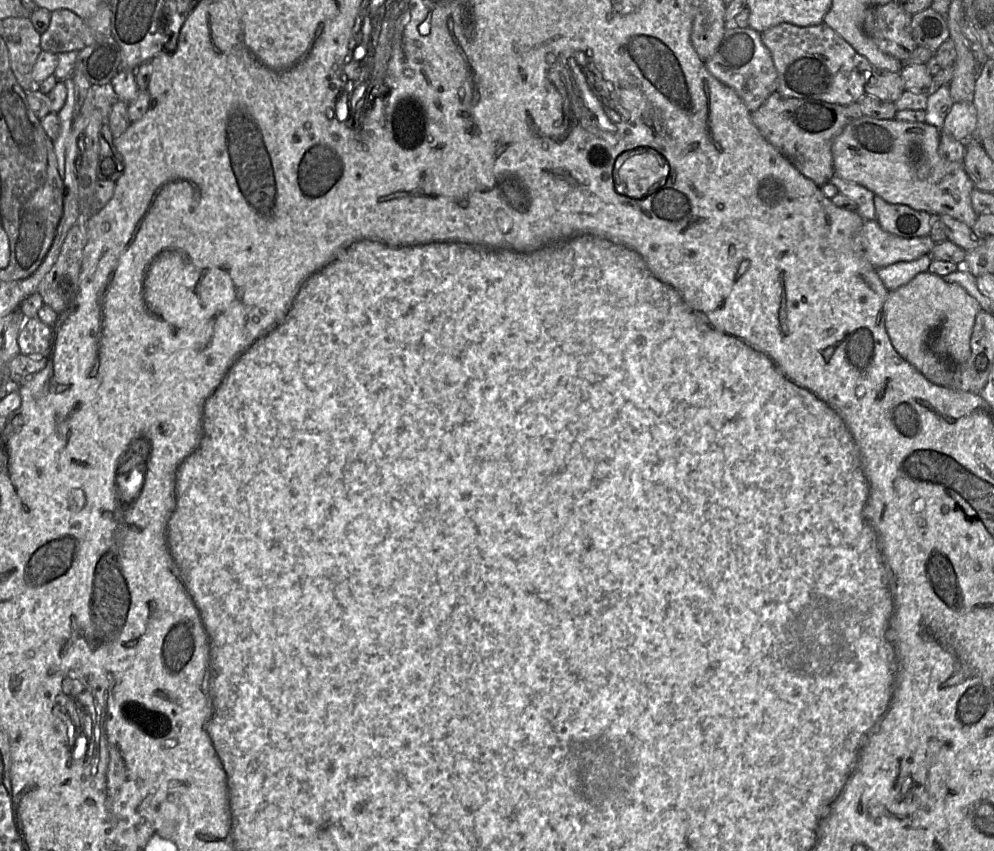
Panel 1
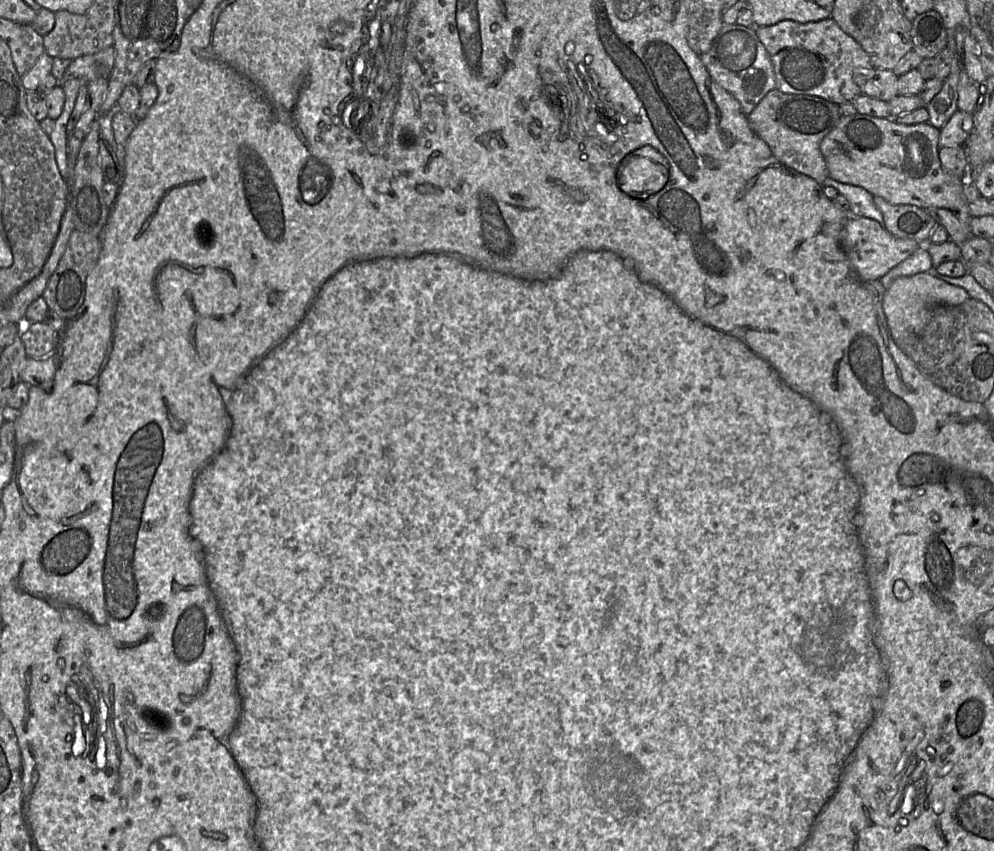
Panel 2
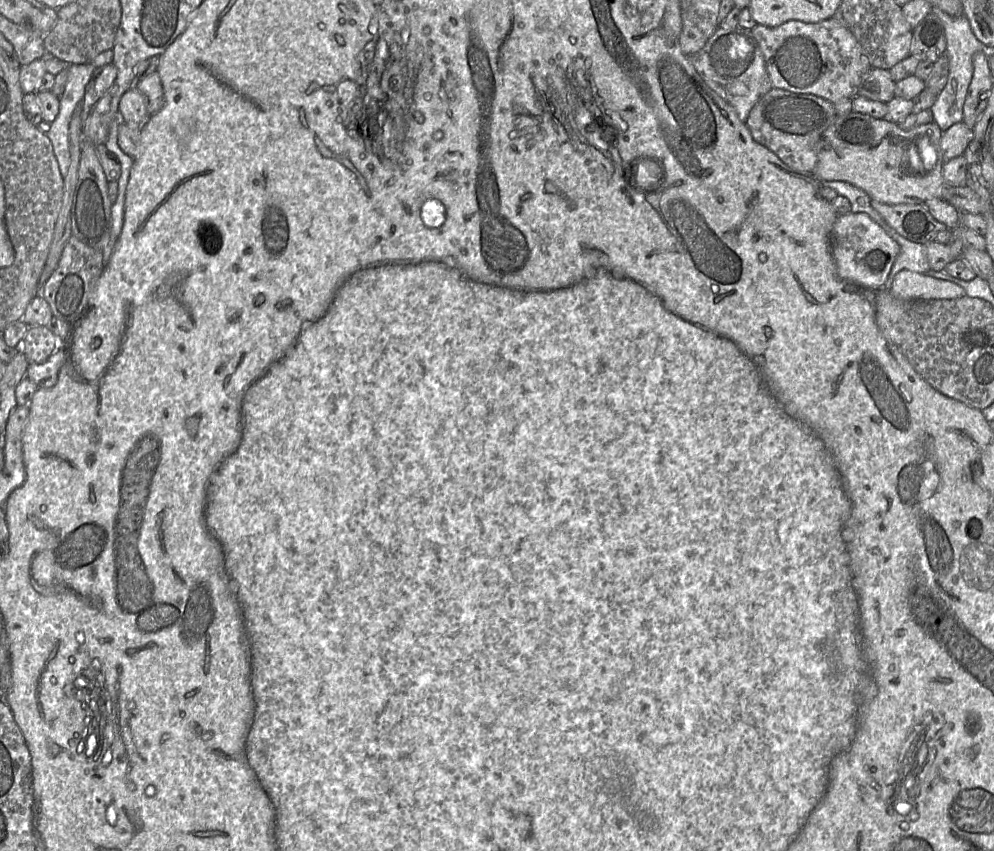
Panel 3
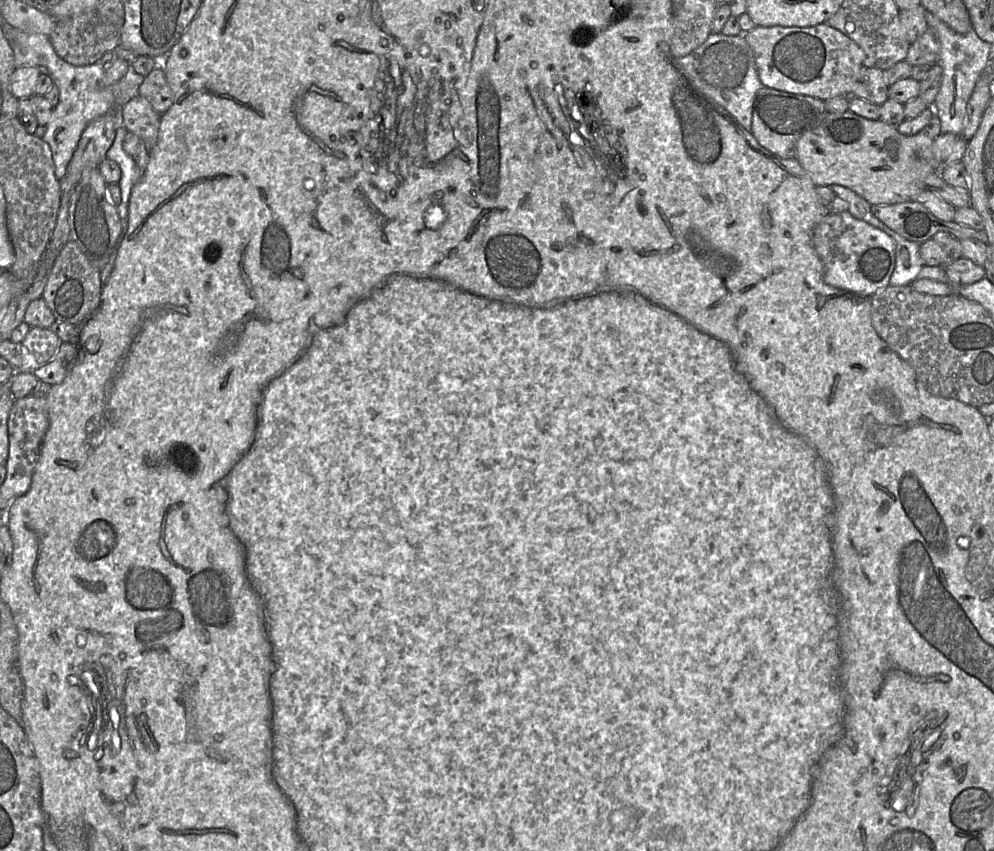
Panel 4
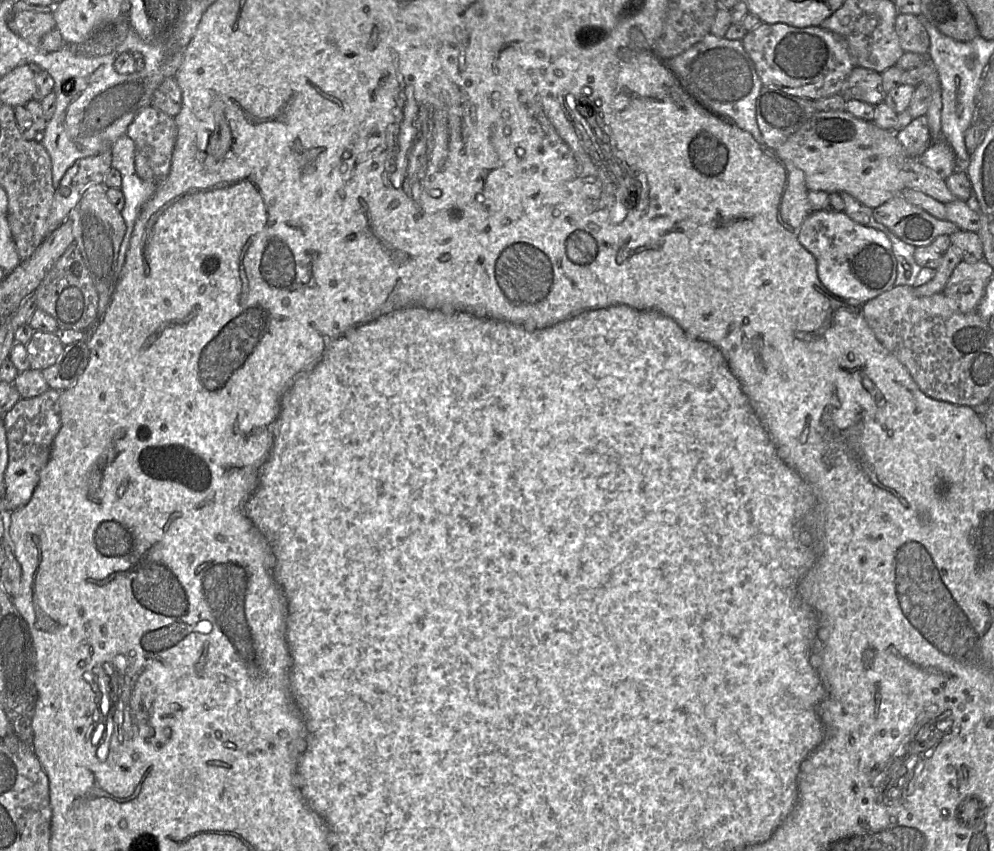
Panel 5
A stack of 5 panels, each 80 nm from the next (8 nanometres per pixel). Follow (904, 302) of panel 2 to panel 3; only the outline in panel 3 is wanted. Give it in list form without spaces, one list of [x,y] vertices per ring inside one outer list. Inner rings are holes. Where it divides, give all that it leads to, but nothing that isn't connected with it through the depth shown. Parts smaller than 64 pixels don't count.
[[[908,270],[900,271],[895,276],[889,291],[895,298],[905,301],[957,299],[966,296],[964,289],[957,284]]]

